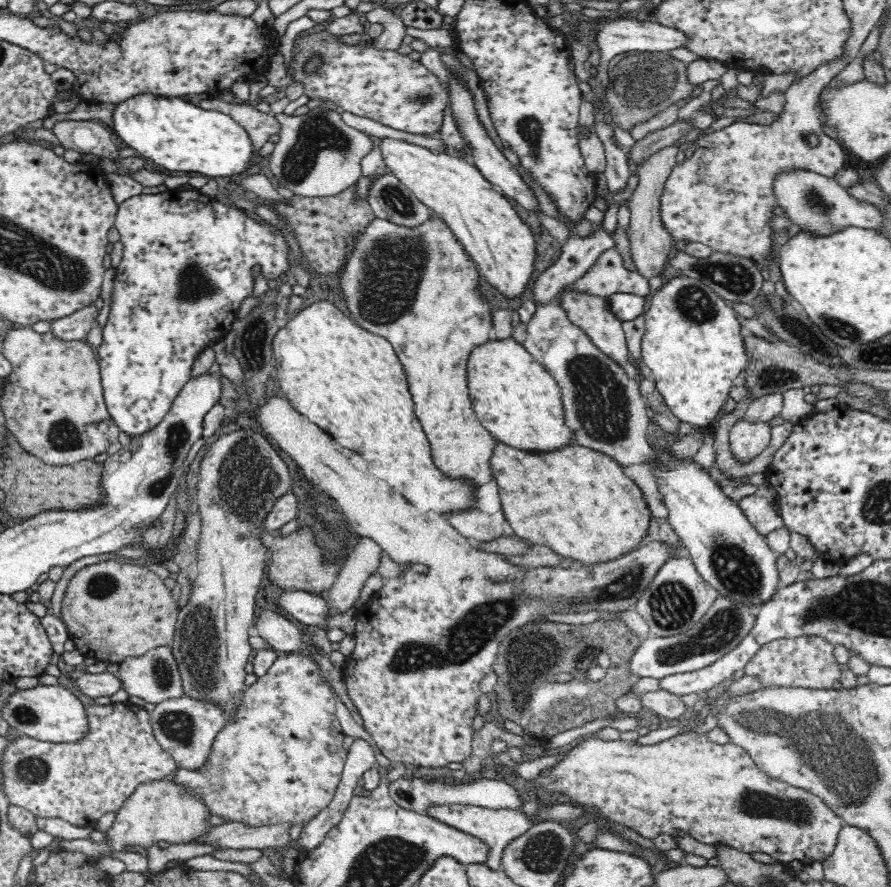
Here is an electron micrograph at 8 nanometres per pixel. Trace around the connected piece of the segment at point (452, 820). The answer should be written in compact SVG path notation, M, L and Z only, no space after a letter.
M442 805L434 807L430 812L426 812L432 818L449 824L466 834L470 834L486 843L488 852L486 852L486 864L494 870L502 870L502 863L500 863L502 852L510 840L518 838L521 834L524 834L528 828L532 826L532 823L528 821L526 814L522 811L514 811L508 809L492 810L482 807L474 807L468 805Z

